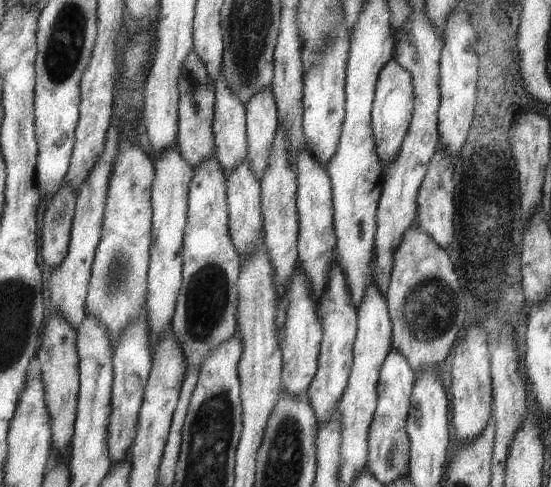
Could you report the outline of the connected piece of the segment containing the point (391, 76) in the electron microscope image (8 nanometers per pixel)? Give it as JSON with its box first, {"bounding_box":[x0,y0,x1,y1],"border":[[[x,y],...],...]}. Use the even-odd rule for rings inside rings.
{"bounding_box":[372,59,415,164],"border":[[[395,59],[389,61],[383,72],[379,75],[378,89],[375,95],[374,109],[372,112],[372,126],[374,127],[375,140],[378,143],[379,157],[383,164],[391,163],[399,149],[402,149],[403,141],[407,137],[407,131],[414,117],[415,87],[411,73],[404,69]]]}

